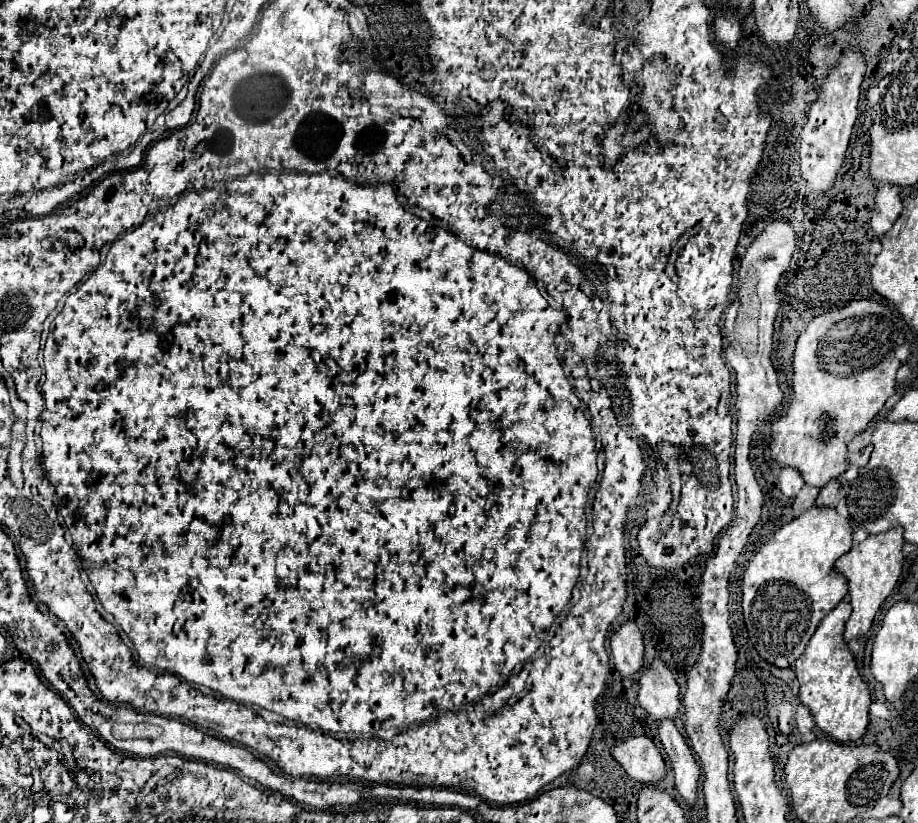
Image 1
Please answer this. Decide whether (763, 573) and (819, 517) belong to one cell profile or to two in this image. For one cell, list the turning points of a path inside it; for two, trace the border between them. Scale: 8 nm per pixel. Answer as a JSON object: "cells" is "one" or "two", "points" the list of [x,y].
{"cells":"one","points":[[789,547]]}

